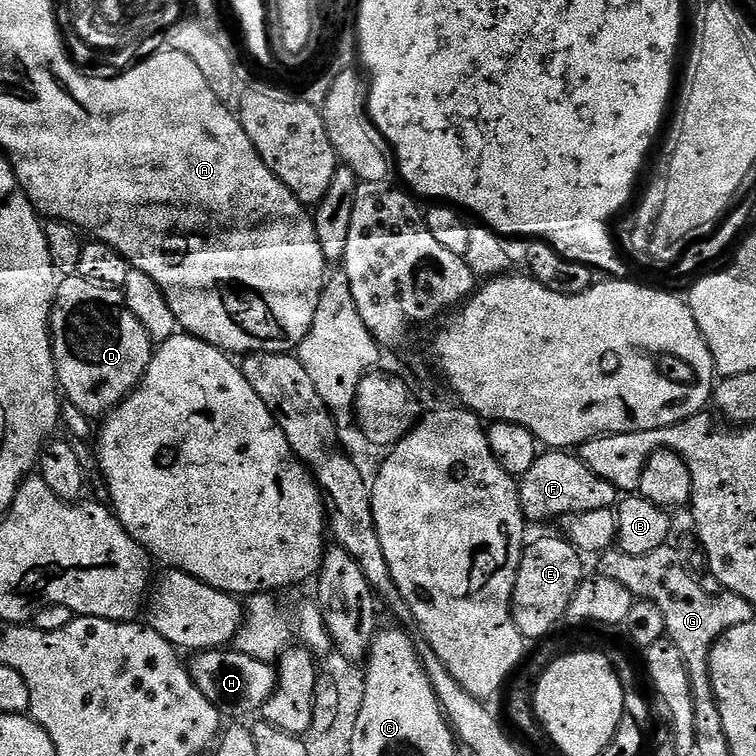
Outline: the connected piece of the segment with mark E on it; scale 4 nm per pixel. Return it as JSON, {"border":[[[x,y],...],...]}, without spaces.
{"border":[[[544,536],[527,545],[524,557],[518,566],[518,578],[512,595],[512,617],[523,634],[525,641],[540,640],[556,628],[559,620],[568,615],[570,598],[578,590],[580,581],[585,579],[582,554],[567,540],[556,536]]]}

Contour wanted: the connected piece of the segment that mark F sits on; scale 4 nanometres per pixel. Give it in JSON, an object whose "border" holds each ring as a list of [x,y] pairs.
{"border":[[[548,450],[537,455],[534,466],[519,477],[520,505],[525,517],[532,520],[556,520],[577,512],[612,508],[617,503],[616,487],[606,478],[598,478],[580,461],[579,455],[568,450]]]}

